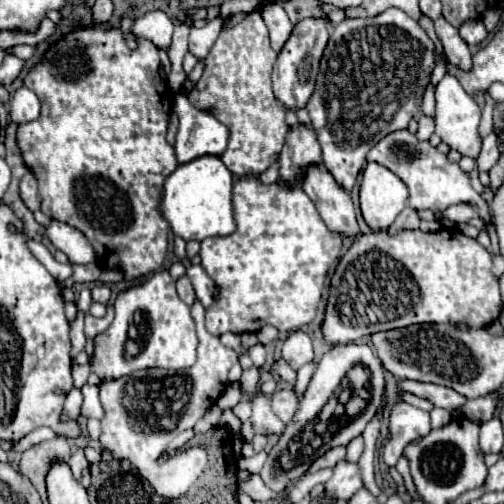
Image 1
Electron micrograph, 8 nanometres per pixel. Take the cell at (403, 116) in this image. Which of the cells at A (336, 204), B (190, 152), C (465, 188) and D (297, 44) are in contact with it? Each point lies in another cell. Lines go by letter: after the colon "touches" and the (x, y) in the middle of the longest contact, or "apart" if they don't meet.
A: touches (334, 179)
B: apart
C: touches (380, 140)
D: touches (319, 67)

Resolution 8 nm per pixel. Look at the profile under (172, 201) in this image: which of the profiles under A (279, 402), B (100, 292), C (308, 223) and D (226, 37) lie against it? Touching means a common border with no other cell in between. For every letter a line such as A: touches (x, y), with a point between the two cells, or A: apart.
A: apart
B: apart
C: touches (233, 217)
D: touches (226, 167)

